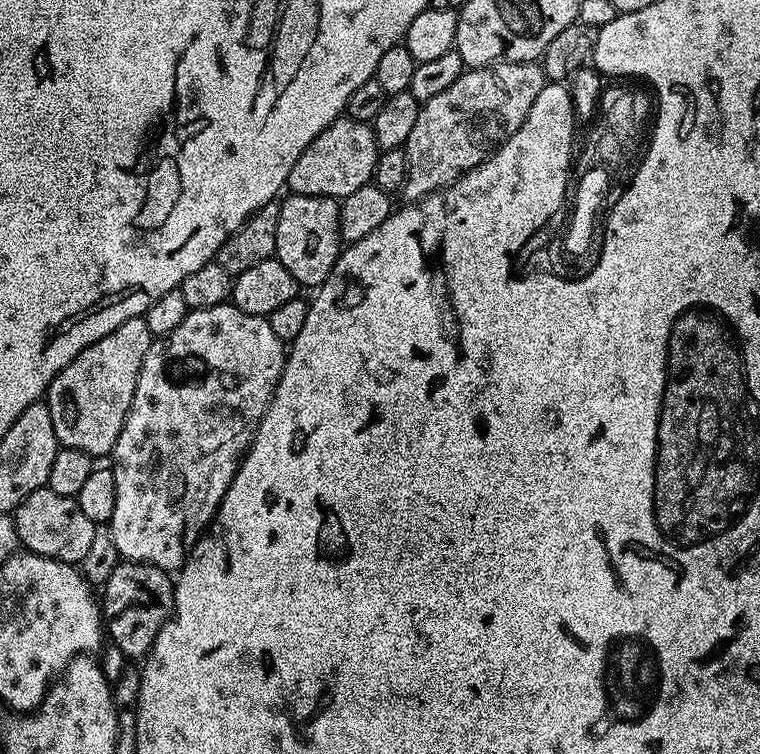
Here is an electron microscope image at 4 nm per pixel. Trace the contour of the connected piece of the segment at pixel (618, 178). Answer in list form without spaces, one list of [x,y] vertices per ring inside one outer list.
[[[599,74],[593,75],[592,84],[593,88],[588,88],[584,93],[579,93],[576,96],[576,101],[578,106],[586,108],[586,114],[580,112],[577,108],[572,108],[571,113],[571,136],[570,144],[576,144],[578,148],[578,154],[570,154],[570,166],[568,166],[568,174],[564,174],[563,185],[559,191],[558,203],[556,208],[558,208],[558,214],[552,216],[548,222],[544,222],[544,234],[542,234],[542,242],[540,242],[540,248],[536,252],[524,252],[518,248],[518,256],[522,258],[536,258],[538,262],[554,262],[554,280],[560,284],[572,284],[572,276],[578,272],[596,272],[601,268],[601,263],[604,260],[604,254],[602,254],[602,248],[606,244],[606,224],[612,220],[613,216],[616,216],[617,209],[622,207],[622,202],[625,201],[625,196],[628,192],[635,188],[636,182],[639,179],[640,174],[644,171],[645,164],[652,157],[652,144],[655,143],[656,132],[654,132],[654,124],[656,124],[656,118],[654,118],[654,112],[652,108],[656,106],[658,100],[662,100],[660,96],[659,87],[652,78],[646,78],[646,76],[640,76],[640,74],[620,74],[622,76],[622,84],[624,84],[624,90],[620,92],[614,78],[601,78]]]

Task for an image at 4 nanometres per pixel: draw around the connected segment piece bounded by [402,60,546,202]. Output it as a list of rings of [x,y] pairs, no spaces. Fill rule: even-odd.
[[[504,62],[503,64],[485,64],[482,68],[468,68],[442,94],[434,94],[434,98],[423,101],[418,110],[418,118],[410,130],[410,138],[406,138],[402,149],[406,158],[406,174],[404,175],[403,199],[415,202],[429,196],[431,192],[439,192],[453,184],[455,180],[465,176],[470,169],[487,160],[497,148],[501,148],[526,122],[526,114],[530,114],[530,106],[534,106],[534,98],[542,94],[546,83],[544,69],[539,63]]]

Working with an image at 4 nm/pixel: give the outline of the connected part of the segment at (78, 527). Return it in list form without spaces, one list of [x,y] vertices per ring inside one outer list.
[[[42,487],[34,490],[14,513],[16,539],[27,551],[54,558],[63,564],[79,565],[92,552],[96,544],[98,526],[86,518],[82,506],[78,506],[75,496],[54,494],[54,490]]]

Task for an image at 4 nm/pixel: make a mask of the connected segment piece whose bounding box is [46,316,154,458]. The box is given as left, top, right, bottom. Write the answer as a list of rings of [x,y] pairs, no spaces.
[[[135,316],[110,330],[106,338],[98,338],[98,342],[86,346],[70,366],[53,378],[46,403],[59,447],[82,450],[93,458],[107,457],[111,453],[126,422],[138,386],[140,367],[144,356],[152,349],[153,339],[143,316]]]

